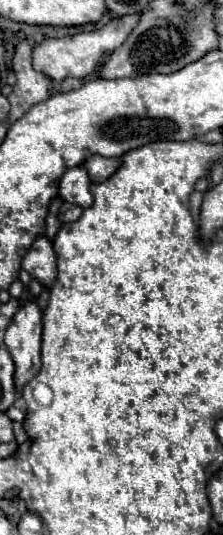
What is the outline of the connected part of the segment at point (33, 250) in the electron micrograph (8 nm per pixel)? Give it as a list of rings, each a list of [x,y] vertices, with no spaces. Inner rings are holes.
[[[38,235],[24,255],[22,267],[36,277],[42,285],[50,287],[56,281],[56,251],[54,243],[46,235]]]

